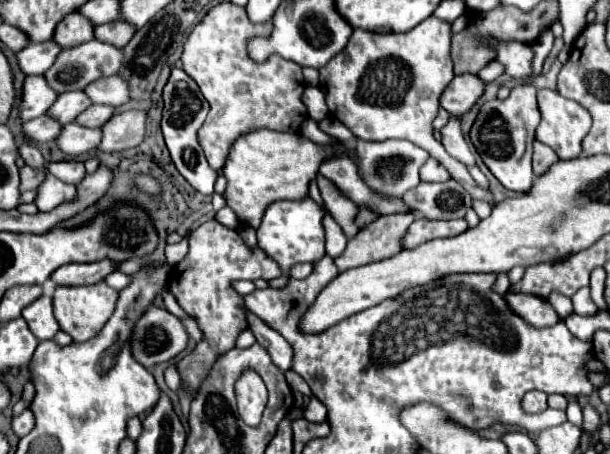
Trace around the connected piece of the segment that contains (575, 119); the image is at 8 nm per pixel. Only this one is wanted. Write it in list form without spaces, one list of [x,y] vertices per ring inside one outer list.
[[[552,89],[538,91],[538,109],[542,113],[542,121],[536,129],[536,139],[552,147],[560,159],[576,159],[582,155],[582,139],[590,131],[590,113],[584,107],[564,109],[564,105],[578,105],[578,103],[562,97],[558,91],[552,91]]]

